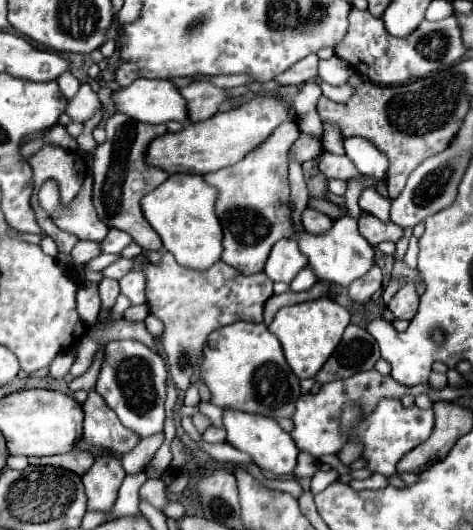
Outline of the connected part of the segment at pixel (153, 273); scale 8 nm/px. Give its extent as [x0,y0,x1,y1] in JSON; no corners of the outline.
[103,252,273,391]

